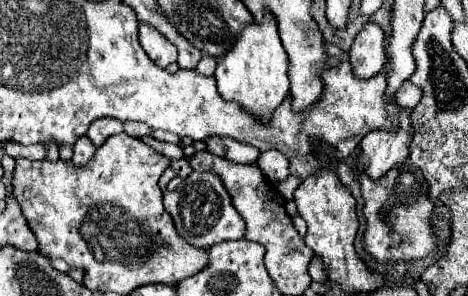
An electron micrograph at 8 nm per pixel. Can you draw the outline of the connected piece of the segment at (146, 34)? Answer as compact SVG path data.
M145 22L139 24L139 42L147 56L161 68L167 68L171 62L177 60L177 48L157 28Z

